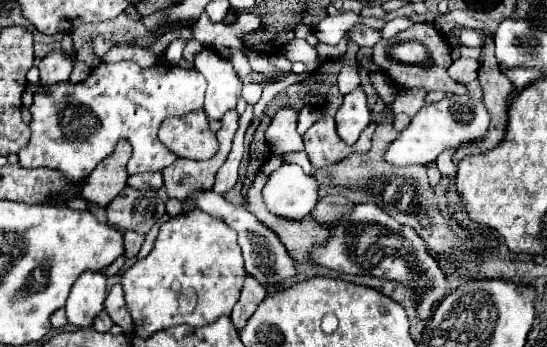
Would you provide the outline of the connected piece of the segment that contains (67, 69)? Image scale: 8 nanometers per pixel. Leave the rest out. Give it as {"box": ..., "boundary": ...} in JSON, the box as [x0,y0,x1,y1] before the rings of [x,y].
{"box":[37,50,75,86],"boundary":[[[75,50],[49,52],[37,66],[41,72],[41,84],[47,86],[47,84],[57,84],[57,82],[67,82],[73,70],[73,64],[75,64]]]}

